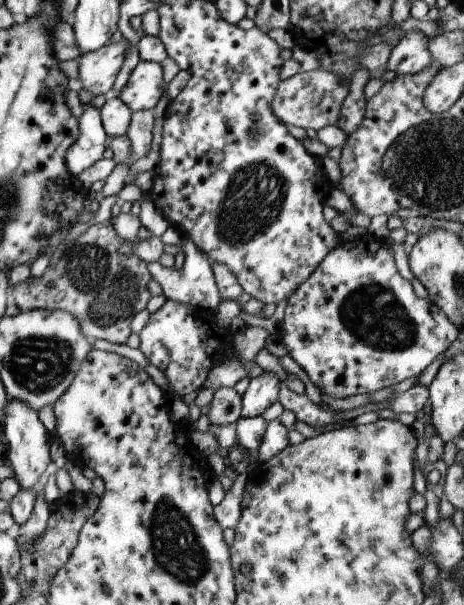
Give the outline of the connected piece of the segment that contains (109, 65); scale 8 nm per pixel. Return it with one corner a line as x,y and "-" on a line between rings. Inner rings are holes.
121,39
116,44
108,44
88,52
76,60
78,80
75,82
79,88
90,93
107,95
114,84
118,70
124,62
127,40

